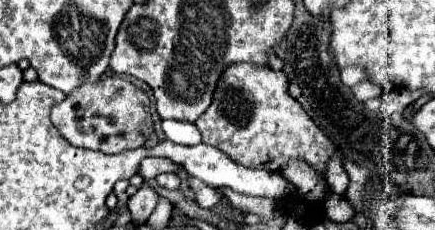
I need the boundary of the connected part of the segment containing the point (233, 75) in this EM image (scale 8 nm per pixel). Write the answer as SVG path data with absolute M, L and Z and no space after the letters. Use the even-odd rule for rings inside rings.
M250 64L230 66L230 70L226 70L226 74L222 74L222 78L220 78L220 82L218 82L218 88L216 88L216 92L214 92L214 100L212 100L212 104L208 106L208 110L206 110L206 112L204 112L194 124L198 126L204 144L216 146L216 148L222 150L226 156L230 156L236 164L246 166L246 168L262 168L262 170L268 170L268 172L280 172L282 168L286 168L288 162L292 162L292 160L302 160L302 162L310 164L318 174L324 174L324 172L326 172L326 162L328 162L328 160L334 156L334 152L336 152L336 146L334 146L334 144L326 138L326 134L324 134L324 132L312 122L312 118L304 112L304 108L300 106L300 102L296 102L296 100L288 94L288 78L286 78L286 74L284 74L284 72L276 72L276 70L268 68L268 66L262 68L262 70L258 70L258 66L250 66Z

